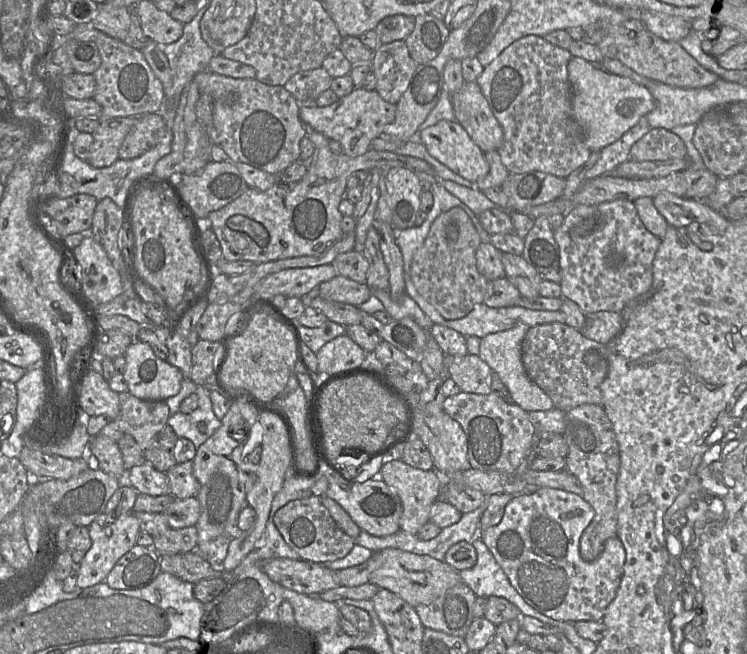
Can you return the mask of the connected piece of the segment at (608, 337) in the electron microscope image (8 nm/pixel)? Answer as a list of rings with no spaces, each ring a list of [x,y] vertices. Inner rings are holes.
[[[599,311],[585,315],[581,334],[603,345],[608,344],[621,330],[622,317],[618,312]]]

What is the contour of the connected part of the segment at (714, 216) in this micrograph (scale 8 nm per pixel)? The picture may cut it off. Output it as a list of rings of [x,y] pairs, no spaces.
[[[661,192],[653,198],[653,203],[669,226],[686,227],[691,223],[707,224],[724,232],[730,220],[703,201],[686,199],[670,192]]]

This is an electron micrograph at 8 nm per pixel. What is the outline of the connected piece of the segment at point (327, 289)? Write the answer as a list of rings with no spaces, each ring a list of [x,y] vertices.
[[[341,275],[322,282],[317,288],[323,299],[354,306],[364,303],[371,295],[371,289],[366,283],[359,283]]]

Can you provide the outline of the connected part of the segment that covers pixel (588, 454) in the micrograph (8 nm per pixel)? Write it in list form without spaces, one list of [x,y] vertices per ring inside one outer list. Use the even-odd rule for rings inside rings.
[[[582,404],[565,411],[566,429],[563,434],[568,453],[566,470],[577,477],[583,488],[582,498],[595,511],[595,516],[580,538],[580,555],[585,561],[597,559],[605,542],[617,536],[616,483],[620,468],[618,443],[607,413],[602,405]]]

